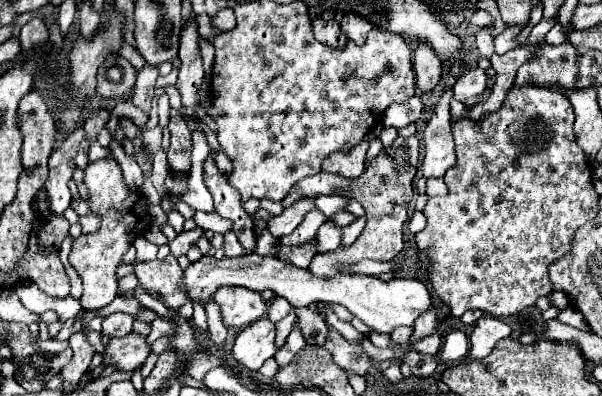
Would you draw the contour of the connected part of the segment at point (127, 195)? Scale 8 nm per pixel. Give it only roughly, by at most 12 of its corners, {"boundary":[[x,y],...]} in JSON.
{"boundary":[[114,159],[84,171],[94,233],[68,259],[84,281],[80,305],[106,307],[116,267],[152,227],[144,195]]}

